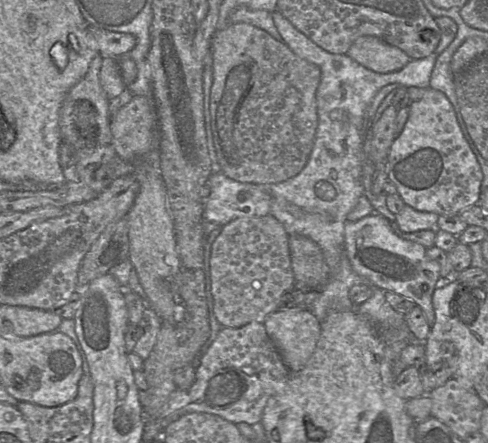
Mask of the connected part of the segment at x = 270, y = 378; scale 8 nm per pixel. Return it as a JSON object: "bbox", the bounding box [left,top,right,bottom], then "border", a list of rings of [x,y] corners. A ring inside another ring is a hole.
{"bbox":[148,322,291,426],"border":[[[260,322],[238,328],[223,327],[195,367],[193,385],[188,390],[177,388],[162,408],[161,417],[148,420],[172,422],[184,414],[199,412],[252,426],[261,421],[267,402],[284,388],[291,374]]]}

